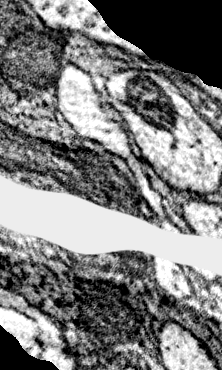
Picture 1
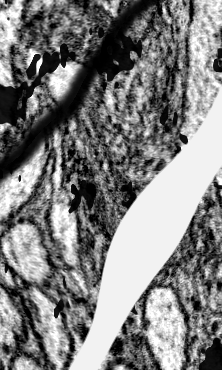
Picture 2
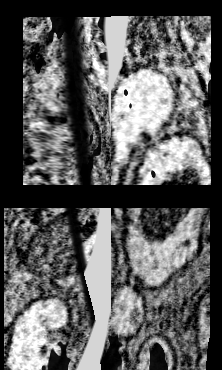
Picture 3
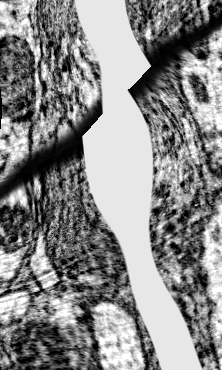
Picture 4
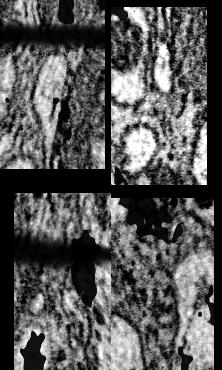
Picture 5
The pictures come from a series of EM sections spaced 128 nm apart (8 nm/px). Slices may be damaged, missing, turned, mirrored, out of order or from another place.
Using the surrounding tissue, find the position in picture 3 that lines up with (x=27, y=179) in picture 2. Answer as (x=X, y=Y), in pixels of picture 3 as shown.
(x=135, y=234)

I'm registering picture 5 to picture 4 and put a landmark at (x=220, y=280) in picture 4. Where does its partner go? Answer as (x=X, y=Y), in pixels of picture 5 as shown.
(x=189, y=301)

